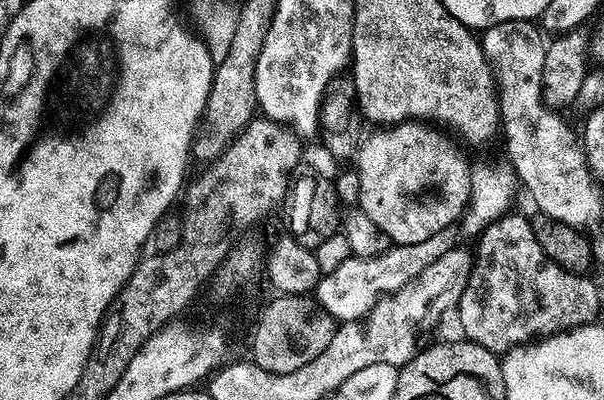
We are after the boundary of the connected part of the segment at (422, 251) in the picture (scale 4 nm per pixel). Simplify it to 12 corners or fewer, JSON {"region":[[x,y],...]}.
{"region":[[448,227],[415,245],[361,253],[322,274],[315,302],[362,320],[458,246]]}

